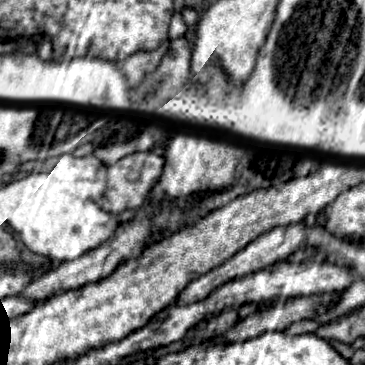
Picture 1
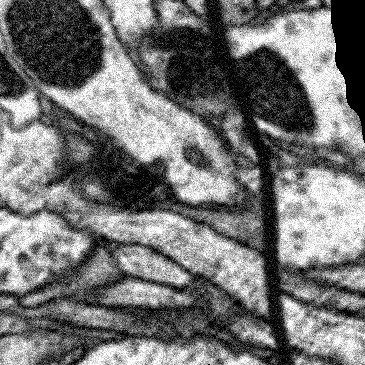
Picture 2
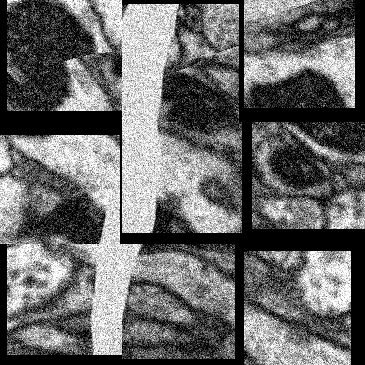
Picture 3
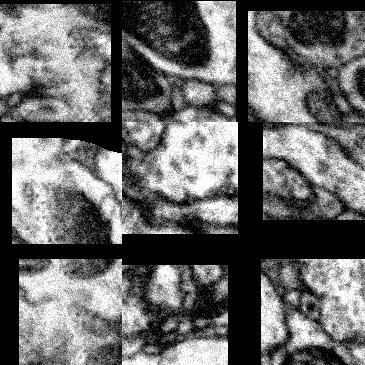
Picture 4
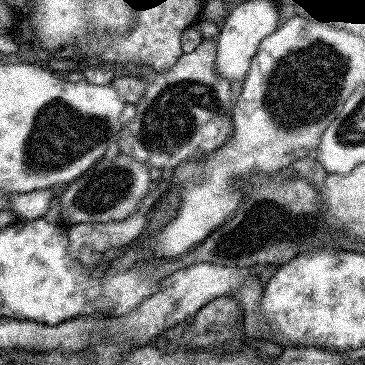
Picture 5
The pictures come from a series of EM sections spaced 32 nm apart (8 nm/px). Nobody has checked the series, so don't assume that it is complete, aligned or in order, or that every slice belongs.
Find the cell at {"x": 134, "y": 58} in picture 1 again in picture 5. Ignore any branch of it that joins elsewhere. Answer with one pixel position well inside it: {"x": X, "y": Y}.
{"x": 131, "y": 90}

